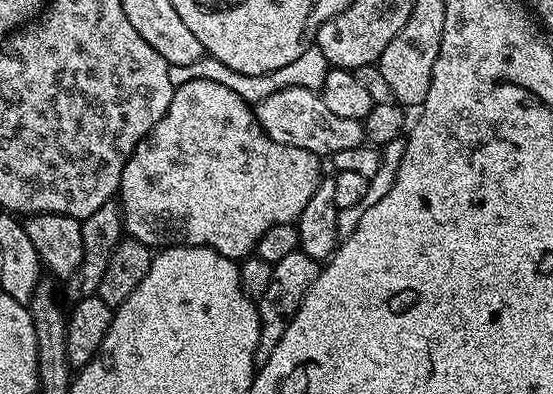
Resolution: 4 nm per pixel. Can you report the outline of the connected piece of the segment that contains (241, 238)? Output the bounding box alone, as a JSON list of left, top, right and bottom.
[119,77,323,259]

